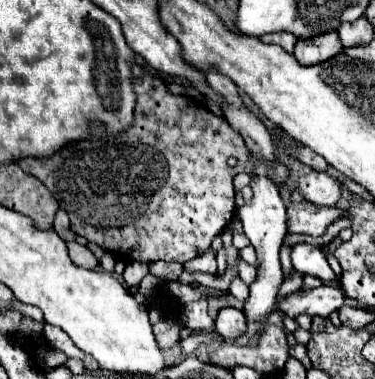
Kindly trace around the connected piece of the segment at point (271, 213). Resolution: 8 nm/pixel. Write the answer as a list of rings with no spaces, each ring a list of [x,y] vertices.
[[[252,176],[252,200],[244,206],[240,206],[236,210],[236,216],[242,220],[244,224],[244,234],[248,236],[250,244],[256,248],[258,254],[258,278],[256,282],[250,286],[250,298],[244,306],[244,314],[248,320],[260,320],[266,314],[270,314],[274,310],[274,300],[278,294],[278,288],[284,280],[282,270],[280,270],[280,246],[282,240],[286,236],[286,206],[280,198],[280,190],[276,186],[276,182],[272,182],[266,176]]]

